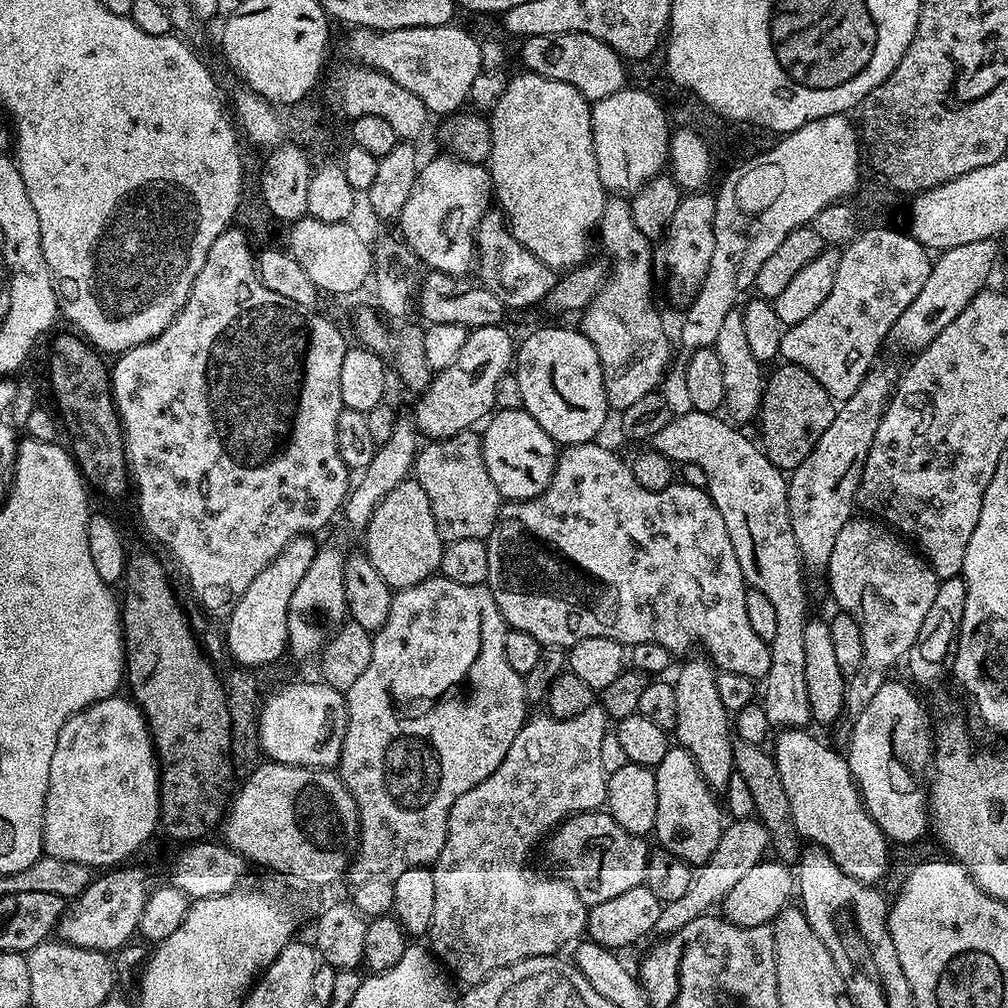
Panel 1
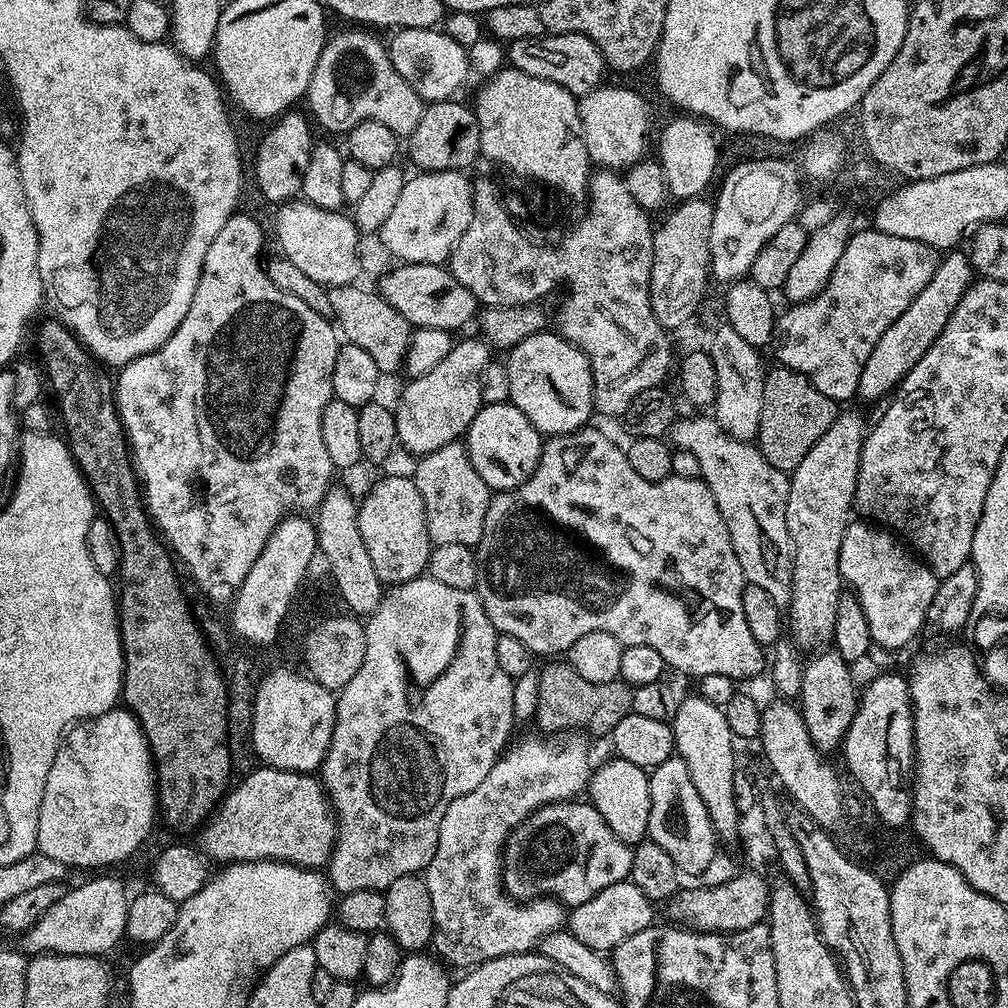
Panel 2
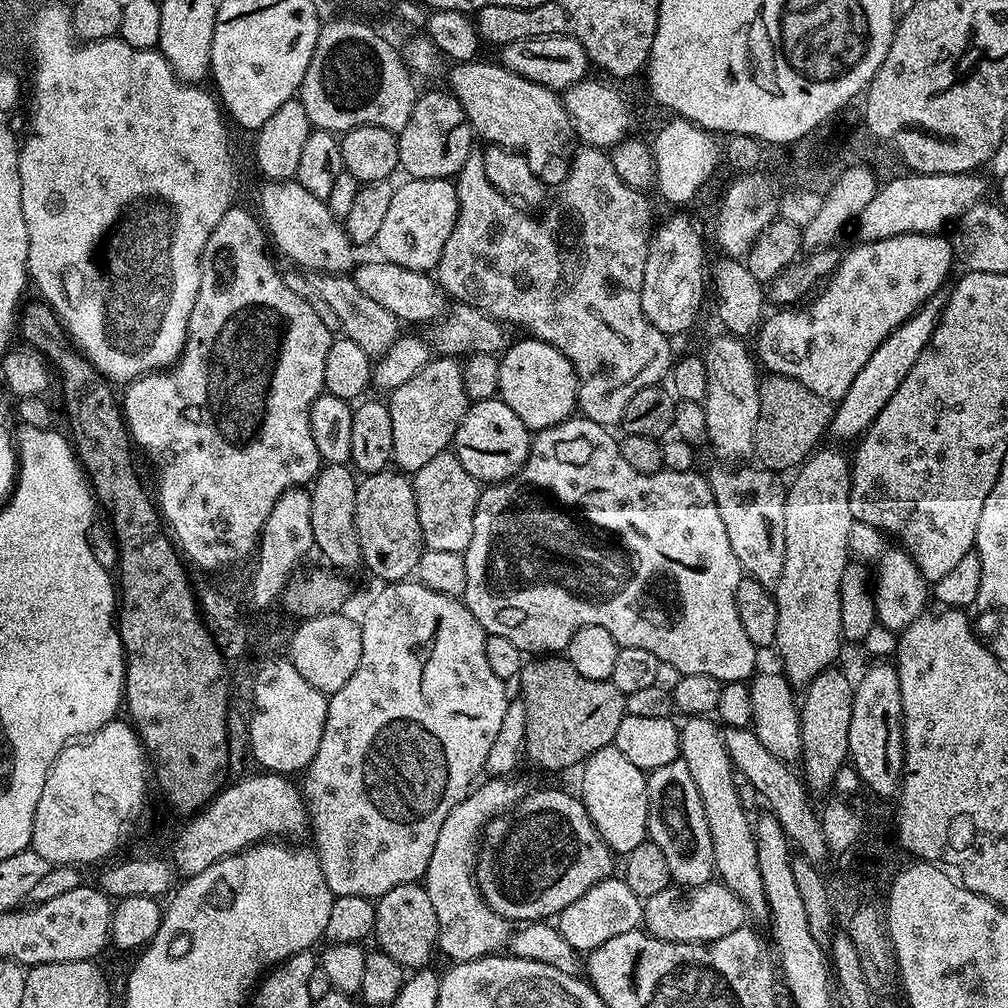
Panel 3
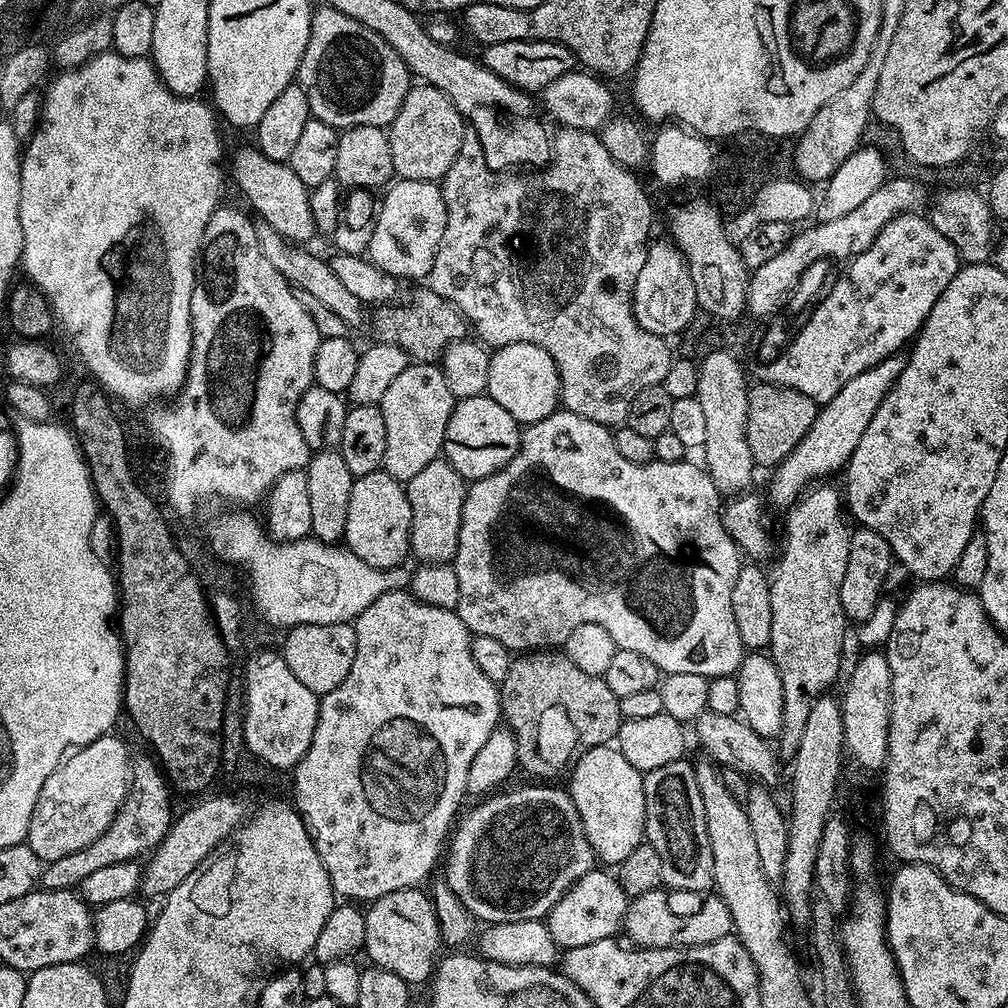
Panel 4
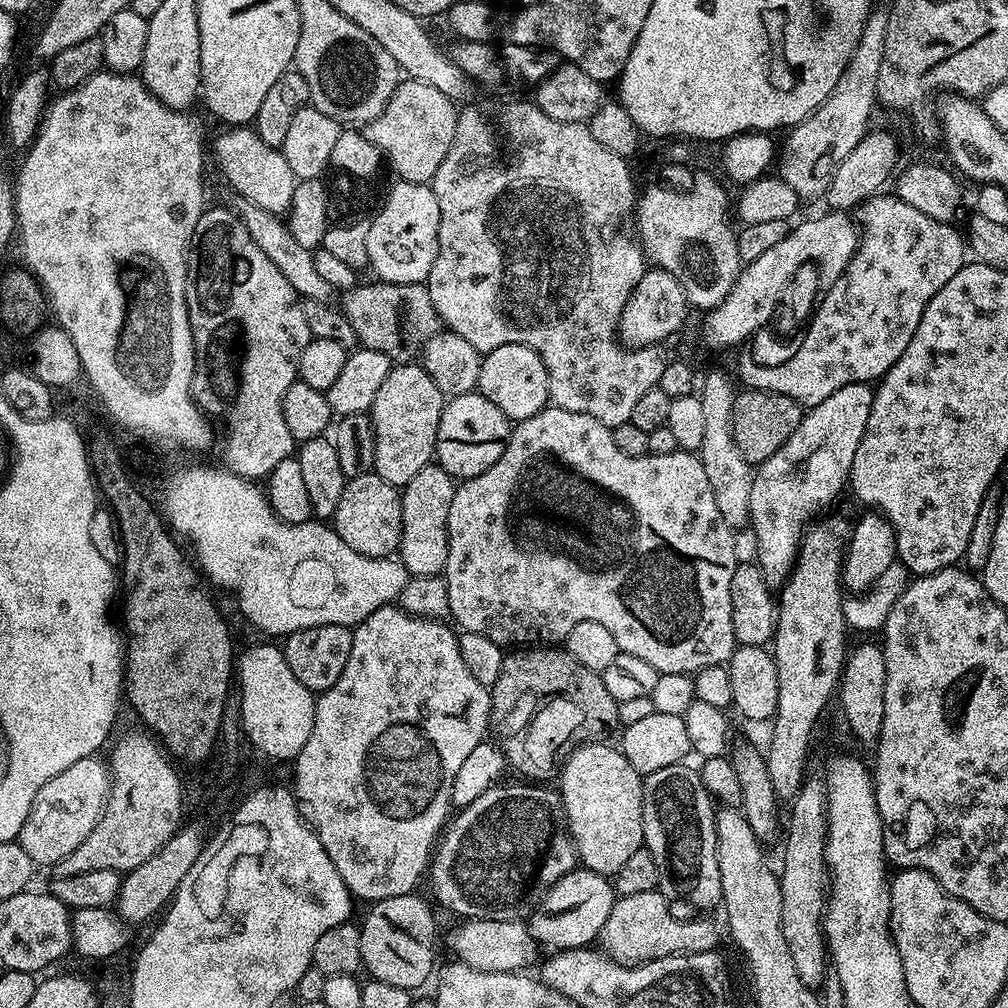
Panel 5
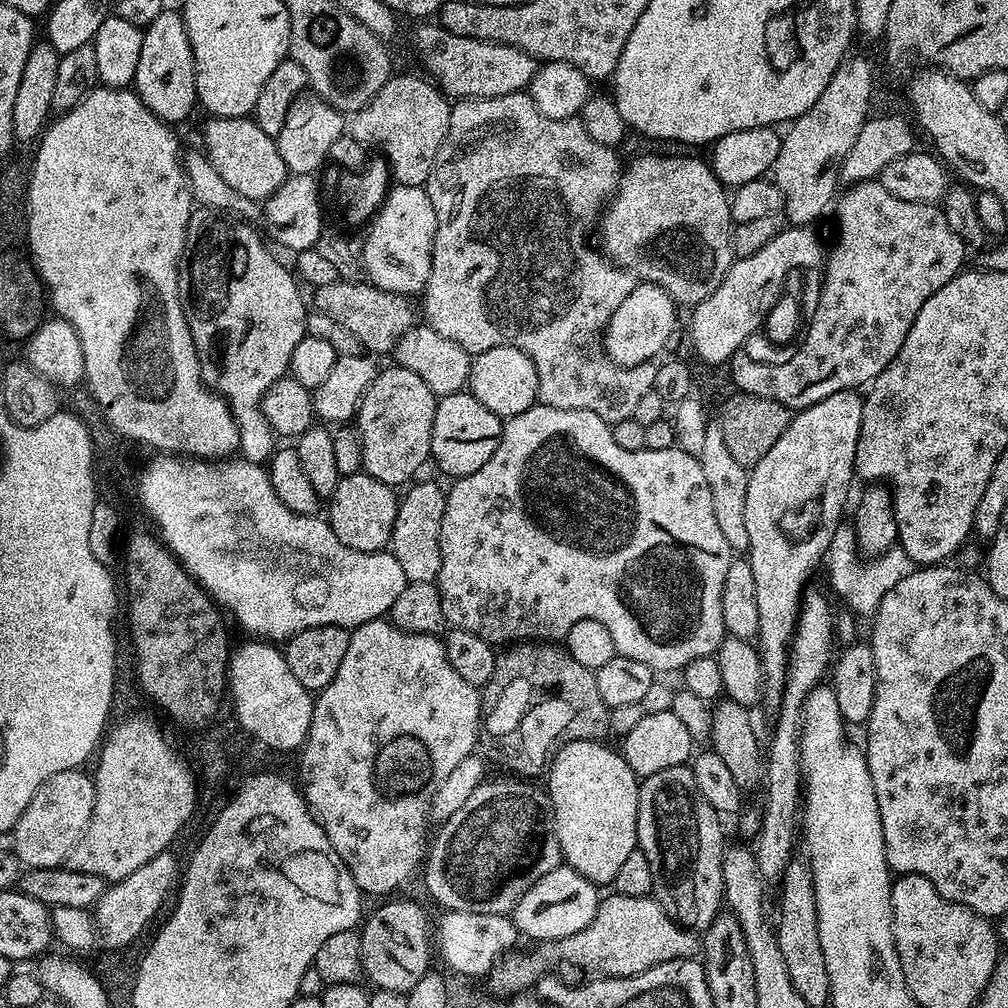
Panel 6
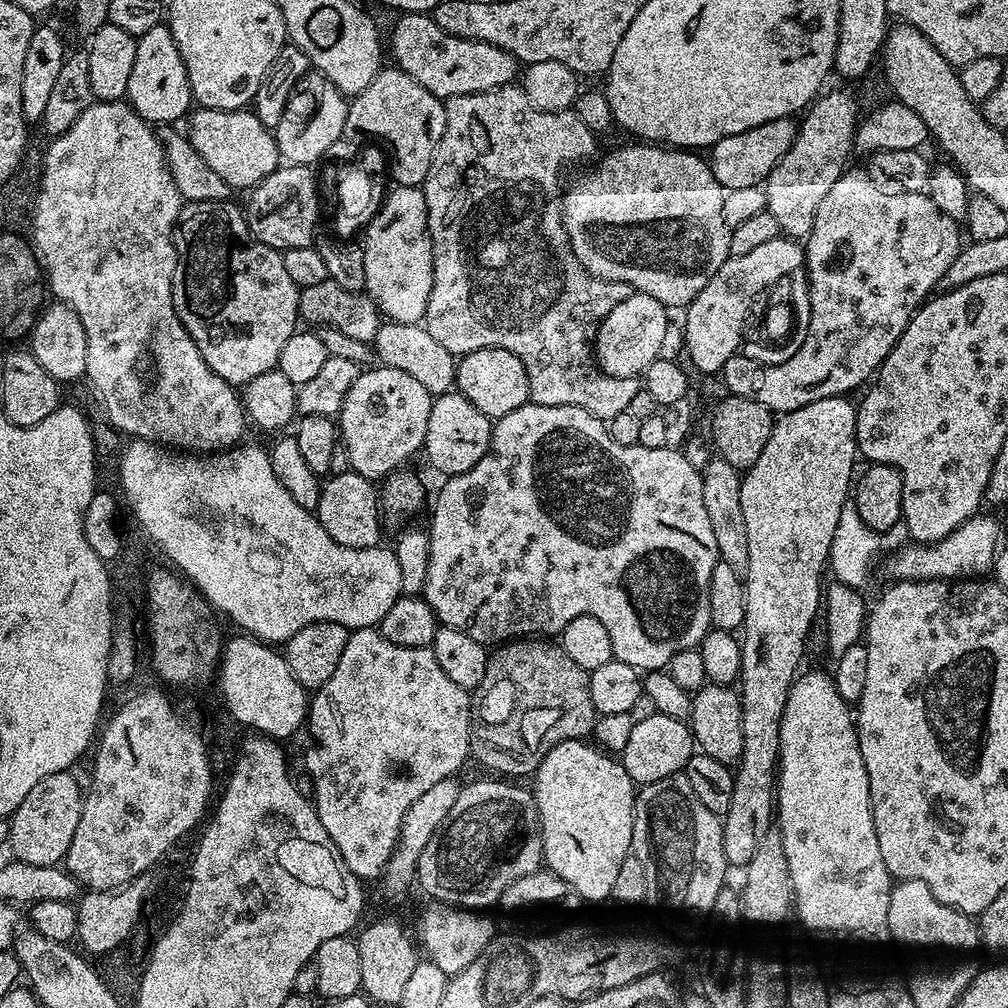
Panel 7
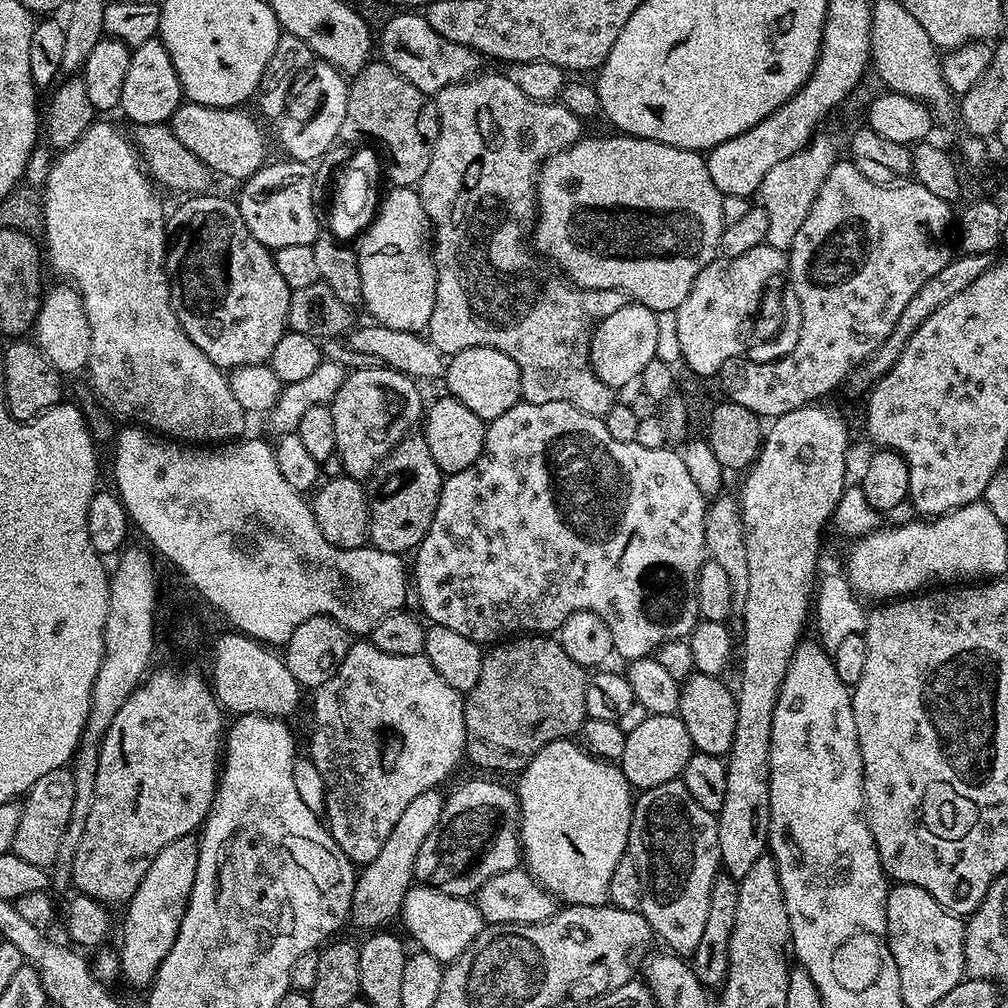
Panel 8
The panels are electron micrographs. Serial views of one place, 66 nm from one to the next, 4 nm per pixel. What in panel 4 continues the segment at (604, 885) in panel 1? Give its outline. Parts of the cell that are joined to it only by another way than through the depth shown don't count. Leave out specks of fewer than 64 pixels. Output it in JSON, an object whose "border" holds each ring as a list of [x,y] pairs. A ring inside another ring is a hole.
{"border":[[[516,788],[513,792],[504,792],[508,790],[500,790],[495,794],[489,795],[487,798],[481,799],[477,808],[472,808],[468,813],[463,813],[462,819],[455,825],[454,831],[450,836],[450,843],[446,848],[446,861],[443,865],[444,876],[448,889],[459,898],[471,915],[485,925],[505,924],[506,922],[526,922],[527,920],[544,920],[548,915],[548,911],[562,898],[562,894],[566,894],[566,890],[570,890],[570,886],[574,886],[574,882],[587,872],[593,871],[597,867],[596,852],[590,846],[590,842],[586,838],[586,830],[582,826],[582,818],[578,814],[578,810],[574,806],[571,795],[567,791],[564,792],[560,788]]]}

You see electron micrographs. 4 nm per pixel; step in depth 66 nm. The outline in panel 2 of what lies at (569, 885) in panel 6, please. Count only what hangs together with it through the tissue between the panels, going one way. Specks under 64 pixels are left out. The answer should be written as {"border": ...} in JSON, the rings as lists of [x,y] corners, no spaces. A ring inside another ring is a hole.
{"border":[[[631,879],[618,882],[614,886],[606,886],[590,902],[582,902],[582,906],[571,909],[566,916],[566,928],[578,938],[578,942],[590,946],[595,952],[611,953],[626,938],[634,938],[638,930],[653,927],[652,908],[654,902],[634,886]]]}

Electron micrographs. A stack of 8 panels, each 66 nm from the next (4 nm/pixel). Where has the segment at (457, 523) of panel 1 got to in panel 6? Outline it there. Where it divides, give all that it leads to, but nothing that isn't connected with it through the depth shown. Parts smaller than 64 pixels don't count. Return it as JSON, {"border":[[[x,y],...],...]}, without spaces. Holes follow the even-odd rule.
{"border":[[[424,480],[421,484],[415,484],[413,483],[407,489],[409,492],[405,496],[399,497],[390,551],[394,558],[398,558],[408,583],[430,584],[435,581],[442,564],[440,531],[442,530],[442,514],[446,510],[446,492],[443,487],[440,489],[432,480]]]}

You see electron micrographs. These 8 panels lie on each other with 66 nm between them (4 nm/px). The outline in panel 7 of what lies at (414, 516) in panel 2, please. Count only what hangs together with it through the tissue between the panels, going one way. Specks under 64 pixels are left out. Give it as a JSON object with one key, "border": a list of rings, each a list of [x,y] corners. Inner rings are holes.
{"border":[[[349,470],[337,476],[329,475],[323,481],[318,506],[315,508],[318,522],[322,522],[322,530],[347,548],[374,548],[381,543],[380,520],[382,509],[378,488],[375,483],[362,474]]]}

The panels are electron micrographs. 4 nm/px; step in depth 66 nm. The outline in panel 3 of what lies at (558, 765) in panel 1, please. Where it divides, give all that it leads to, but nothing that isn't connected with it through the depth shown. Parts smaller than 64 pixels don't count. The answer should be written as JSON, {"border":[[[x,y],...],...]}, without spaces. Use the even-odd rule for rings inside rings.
{"border":[[[488,778],[484,785],[473,787],[467,798],[446,814],[446,822],[442,822],[442,830],[438,830],[438,842],[434,842],[434,854],[430,854],[422,883],[434,905],[434,918],[438,918],[436,942],[439,951],[444,951],[449,961],[477,960],[499,953],[503,949],[500,947],[509,943],[514,931],[509,921],[490,910],[474,879],[478,845],[485,826],[495,816],[503,816],[526,795],[526,789],[512,779],[516,778]]]}

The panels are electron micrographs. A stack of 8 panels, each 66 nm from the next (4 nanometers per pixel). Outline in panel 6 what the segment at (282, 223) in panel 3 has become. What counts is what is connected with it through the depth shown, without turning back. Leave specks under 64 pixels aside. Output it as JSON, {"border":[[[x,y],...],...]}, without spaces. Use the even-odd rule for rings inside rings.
{"border":[[[217,116],[209,121],[204,128],[202,148],[214,170],[238,194],[246,194],[246,198],[257,202],[267,200],[290,175],[273,136],[266,134],[252,118]]]}

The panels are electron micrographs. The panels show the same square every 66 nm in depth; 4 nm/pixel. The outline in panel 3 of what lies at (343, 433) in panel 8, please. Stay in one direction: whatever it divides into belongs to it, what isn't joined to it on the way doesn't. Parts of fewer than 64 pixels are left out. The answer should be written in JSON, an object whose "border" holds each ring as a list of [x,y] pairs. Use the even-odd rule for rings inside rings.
{"border":[[[440,356],[429,359],[428,365],[410,382],[402,382],[386,400],[391,425],[394,428],[392,460],[405,474],[414,474],[434,454],[445,451],[456,437],[458,426],[466,414],[468,391],[464,385],[464,370],[459,359]]]}

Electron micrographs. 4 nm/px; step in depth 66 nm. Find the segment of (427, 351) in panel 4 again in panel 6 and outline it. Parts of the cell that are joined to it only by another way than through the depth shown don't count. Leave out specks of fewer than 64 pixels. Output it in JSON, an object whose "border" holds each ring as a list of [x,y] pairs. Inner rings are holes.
{"border":[[[338,278],[330,286],[315,289],[314,296],[316,296],[315,311],[334,318],[334,322],[339,322],[345,330],[350,330],[350,334],[354,334],[354,338],[358,338],[364,349],[372,354],[391,353],[396,343],[412,331],[418,320],[417,309],[416,312],[412,309],[413,301],[409,297],[399,296],[396,292],[387,292],[371,282]]]}

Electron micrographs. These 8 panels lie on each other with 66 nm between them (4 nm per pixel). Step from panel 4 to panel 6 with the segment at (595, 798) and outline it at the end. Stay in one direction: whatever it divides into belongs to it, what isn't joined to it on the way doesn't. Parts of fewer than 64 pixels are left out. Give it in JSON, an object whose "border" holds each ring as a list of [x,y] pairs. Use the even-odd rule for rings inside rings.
{"border":[[[595,740],[567,741],[556,749],[546,772],[546,791],[552,799],[552,817],[556,819],[556,837],[560,843],[563,863],[597,886],[611,885],[616,879],[618,869],[622,867],[622,861],[638,847],[636,827],[641,781],[634,774],[634,770],[630,770],[623,755],[606,745],[607,743]]]}

